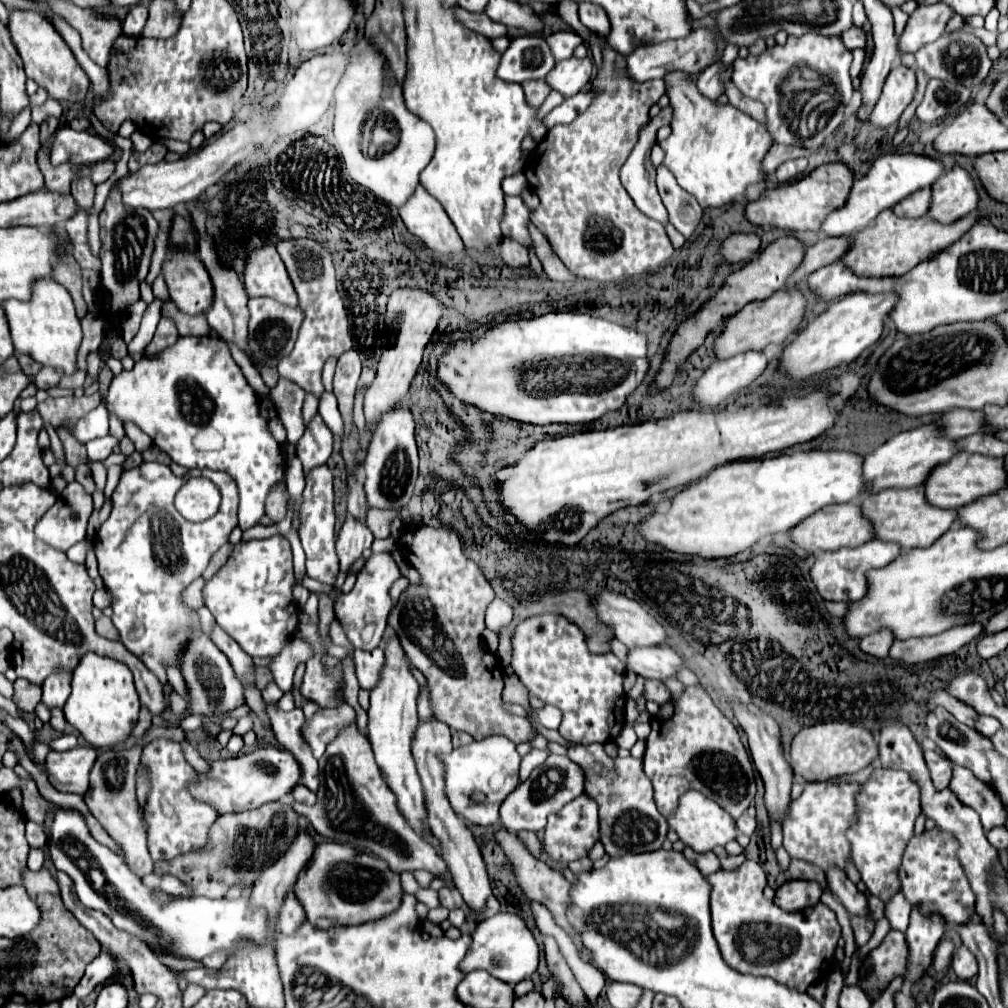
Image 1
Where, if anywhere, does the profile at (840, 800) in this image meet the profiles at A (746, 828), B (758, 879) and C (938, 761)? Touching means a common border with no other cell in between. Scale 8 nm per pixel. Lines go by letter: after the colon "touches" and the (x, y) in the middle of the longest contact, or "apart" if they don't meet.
A: apart
B: apart
C: apart

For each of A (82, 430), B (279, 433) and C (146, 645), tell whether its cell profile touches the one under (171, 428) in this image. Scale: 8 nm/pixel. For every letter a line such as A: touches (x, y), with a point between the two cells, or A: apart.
A: touches (106, 406)
B: touches (273, 435)
C: touches (235, 483)

